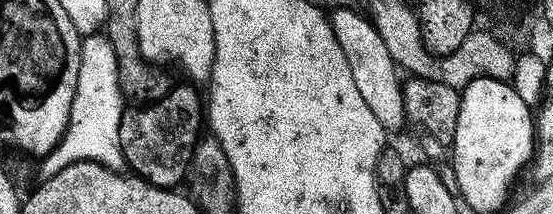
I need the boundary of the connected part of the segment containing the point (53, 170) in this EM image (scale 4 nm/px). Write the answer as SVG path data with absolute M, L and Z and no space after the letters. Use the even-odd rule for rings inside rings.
M97 34L85 36L80 42L80 65L78 66L78 86L74 94L74 102L70 110L68 128L64 131L63 138L60 139L54 151L39 161L40 180L49 180L58 174L60 168L65 168L75 160L93 160L107 168L119 169L122 164L120 154L120 143L118 142L118 126L120 125L120 113L122 111L122 93L118 82L118 62L114 58L114 50L110 46L107 35Z

